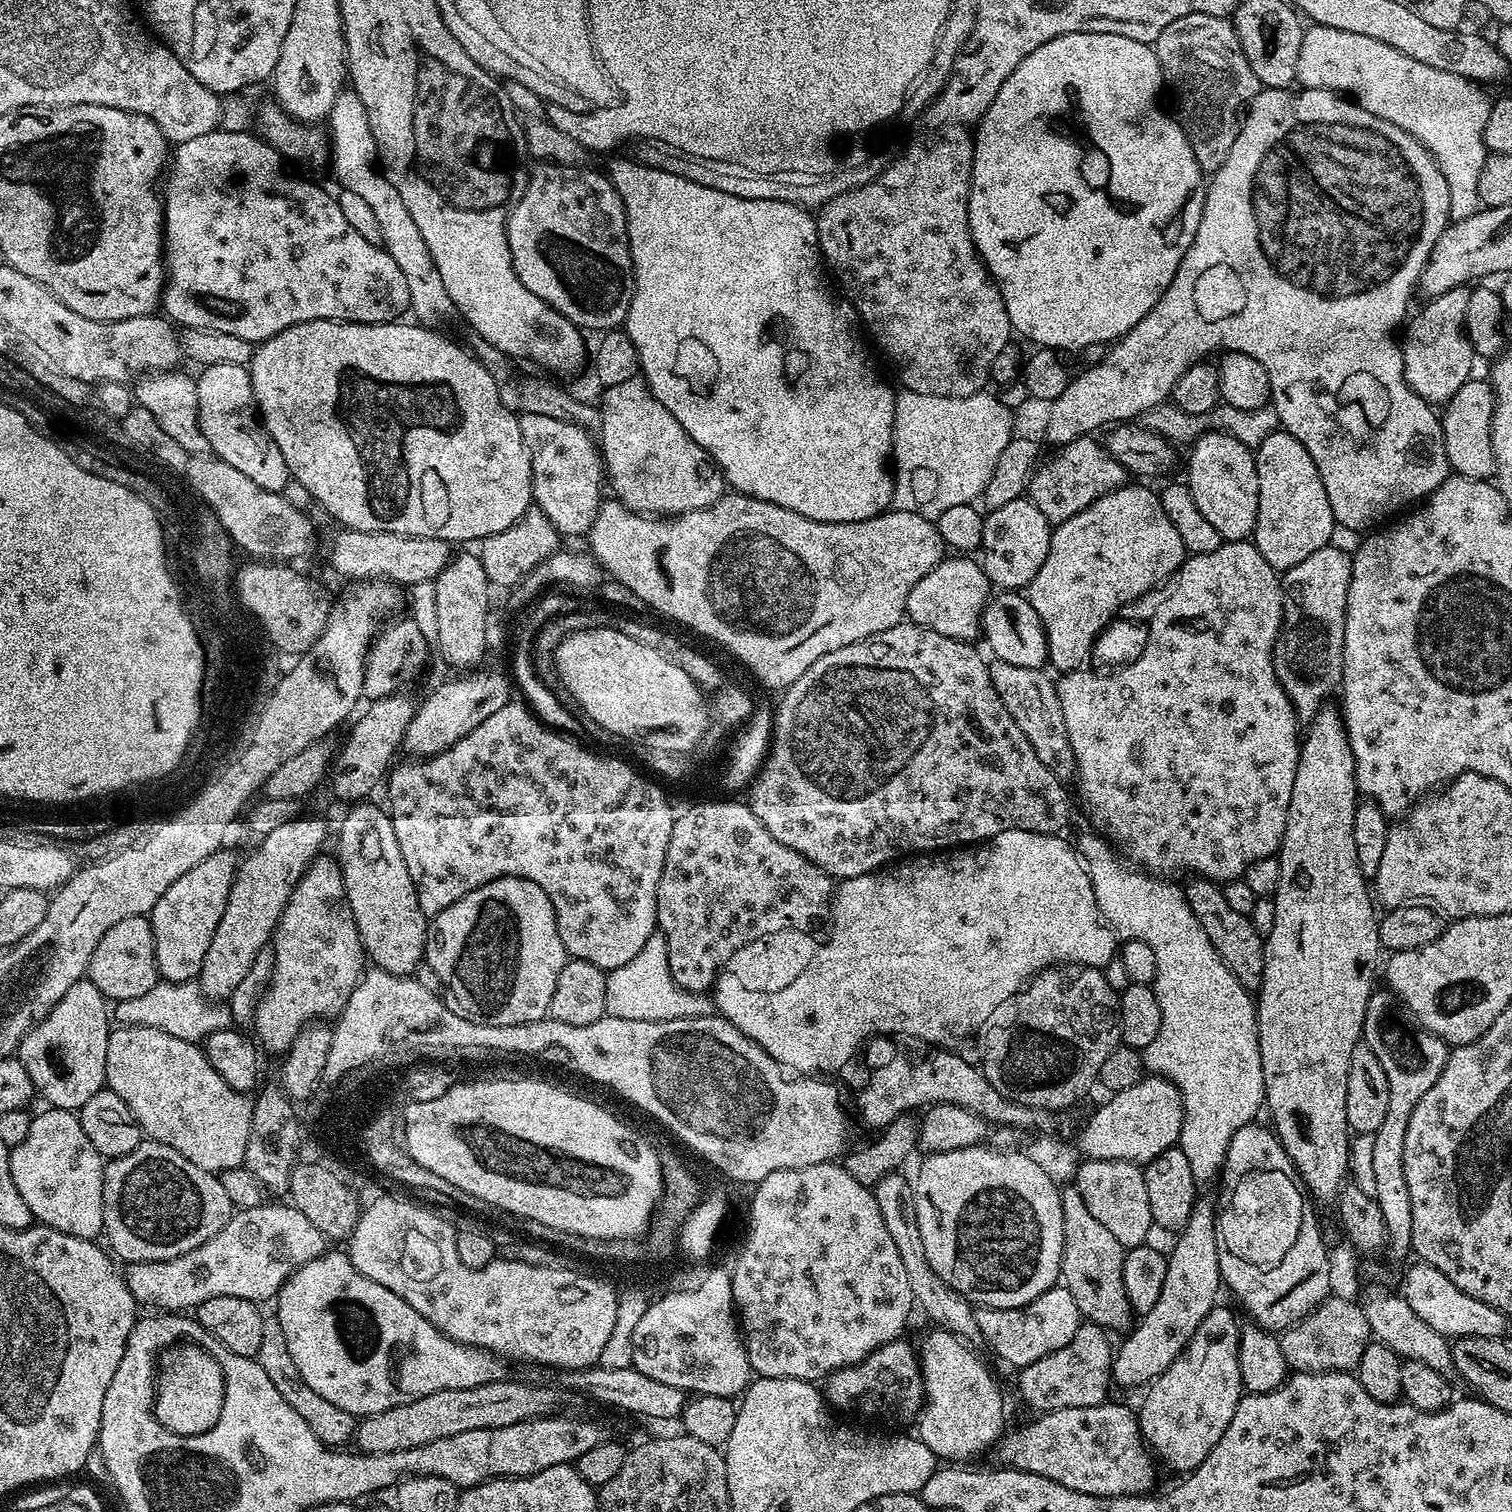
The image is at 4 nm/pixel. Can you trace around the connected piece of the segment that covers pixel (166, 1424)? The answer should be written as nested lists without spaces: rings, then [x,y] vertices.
[[[176,1342],[158,1356],[158,1371],[154,1376],[154,1411],[163,1428],[179,1436],[197,1436],[218,1422],[224,1405],[224,1375],[218,1362],[204,1348],[187,1342]]]

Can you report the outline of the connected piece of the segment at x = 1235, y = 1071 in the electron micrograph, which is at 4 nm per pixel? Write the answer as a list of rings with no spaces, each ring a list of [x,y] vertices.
[[[1164,904],[1164,908],[1160,908],[1160,932],[1156,932],[1156,936],[1152,936],[1152,932],[1148,932],[1146,946],[1150,946],[1150,950],[1154,952],[1154,962],[1157,963],[1156,979],[1152,981],[1150,987],[1156,992],[1162,1022],[1154,1042],[1150,1042],[1150,1046],[1142,1049],[1144,1067],[1149,1073],[1169,1080],[1180,1091],[1184,1117],[1182,1118],[1182,1130],[1180,1131],[1178,1146],[1190,1162],[1190,1174],[1194,1174],[1197,1185],[1204,1186],[1207,1180],[1212,1180],[1215,1176],[1217,1179],[1217,1176],[1221,1173],[1230,1146],[1230,1138],[1234,1138],[1234,1134],[1238,1134],[1238,1130],[1242,1130],[1242,1126],[1253,1123],[1259,1117],[1256,1115],[1262,1112],[1264,1079],[1262,1078],[1262,1058],[1260,1057],[1260,1035],[1256,1029],[1256,1004],[1249,991],[1236,983],[1235,975],[1220,960],[1218,950],[1211,944],[1210,938],[1206,936],[1206,930],[1199,925],[1198,919],[1195,918],[1188,904],[1172,904],[1172,908],[1168,908],[1168,904]]]

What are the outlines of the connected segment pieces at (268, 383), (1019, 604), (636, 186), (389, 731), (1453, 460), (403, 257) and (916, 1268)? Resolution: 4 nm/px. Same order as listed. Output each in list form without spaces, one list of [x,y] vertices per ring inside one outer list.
[[[311,320],[290,326],[269,340],[259,341],[247,365],[258,415],[278,450],[282,450],[289,477],[306,486],[313,501],[317,505],[320,503],[340,526],[359,532],[393,532],[396,536],[479,542],[490,534],[498,534],[514,526],[514,522],[521,520],[528,509],[533,507],[530,450],[522,438],[517,413],[502,402],[500,384],[492,377],[495,375],[488,365],[477,359],[467,347],[459,348],[454,341],[447,340],[442,333],[436,332],[440,330],[416,322],[404,323],[347,324],[345,320]]]
[[[1000,590],[989,599],[984,608],[982,640],[988,643],[995,659],[1010,662],[1010,666],[1043,669],[1048,664],[1048,631],[1042,626],[1042,618],[1038,618],[1038,610],[1019,591]]]
[[[612,160],[606,167],[606,175],[618,190],[626,210],[632,273],[636,279],[626,331],[640,355],[643,379],[658,402],[678,418],[682,430],[707,450],[724,473],[727,487],[739,495],[774,502],[774,506],[794,510],[794,514],[802,514],[802,518],[814,518],[818,522],[862,522],[889,511],[894,500],[894,472],[890,467],[890,457],[897,393],[891,392],[880,381],[880,372],[856,329],[857,321],[852,321],[836,305],[824,281],[825,265],[816,239],[816,216],[809,209],[790,202],[734,198],[734,194],[722,194],[722,190],[698,186],[698,182],[690,182],[678,174],[663,172],[636,160]]]
[[[401,690],[381,700],[371,701],[367,706],[368,713],[352,728],[348,738],[349,756],[344,760],[344,769],[336,778],[336,796],[347,802],[364,802],[376,787],[381,787],[394,761],[396,751],[401,751],[410,722],[416,714],[417,701],[407,696],[407,691]]]
[[[1473,378],[1458,386],[1458,394],[1443,405],[1442,434],[1446,446],[1448,467],[1457,476],[1488,480],[1496,471],[1496,458],[1492,449],[1492,415],[1496,409],[1496,397],[1487,379]]]
[[[342,90],[338,98],[334,98],[334,106],[326,124],[332,127],[330,165],[336,175],[337,185],[354,190],[354,194],[359,194],[374,210],[378,226],[382,226],[382,247],[390,254],[390,258],[394,258],[394,262],[398,262],[398,270],[412,268],[412,272],[418,272],[420,268],[428,268],[432,259],[426,250],[420,252],[422,234],[416,232],[414,218],[410,218],[410,210],[406,210],[402,198],[398,198],[398,190],[394,190],[388,177],[378,167],[378,149],[370,130],[366,106],[362,106],[362,98],[358,98],[354,91]]]
[[[899,1171],[890,1173],[886,1178],[882,1178],[878,1185],[878,1199],[880,1209],[882,1210],[882,1218],[886,1230],[890,1230],[890,1238],[894,1238],[894,1246],[898,1246],[898,1258],[902,1258],[902,1266],[906,1266],[906,1278],[910,1282],[910,1290],[912,1291],[912,1299],[915,1307],[920,1308],[933,1321],[931,1322],[937,1328],[944,1328],[948,1332],[953,1332],[961,1340],[969,1342],[975,1341],[980,1335],[978,1330],[978,1322],[976,1321],[976,1308],[964,1296],[960,1296],[950,1286],[946,1286],[936,1274],[934,1270],[930,1270],[930,1264],[926,1262],[926,1250],[922,1247],[922,1234],[918,1234],[918,1222],[916,1218],[916,1197],[914,1195],[913,1185],[904,1176],[900,1176]]]

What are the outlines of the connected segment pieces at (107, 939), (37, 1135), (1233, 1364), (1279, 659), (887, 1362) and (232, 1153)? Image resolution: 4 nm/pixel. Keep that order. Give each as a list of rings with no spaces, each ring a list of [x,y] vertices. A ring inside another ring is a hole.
[[[135,916],[118,922],[118,926],[112,926],[94,950],[86,976],[112,1002],[140,998],[150,991],[158,983],[151,919],[148,916]]]
[[[51,1106],[45,1109],[45,1112],[37,1111],[33,1115],[30,1134],[17,1148],[11,1149],[10,1174],[14,1178],[14,1186],[18,1186],[18,1194],[22,1194],[22,1202],[30,1206],[33,1217],[43,1227],[53,1228],[83,1240],[96,1240],[104,1232],[102,1186],[105,1157],[101,1156],[98,1150],[94,1150],[94,1142],[86,1138],[86,1130],[82,1130],[79,1115],[75,1111]]]
[[[1223,1306],[1212,1308],[1198,1326],[1198,1330],[1190,1338],[1188,1346],[1182,1350],[1170,1367],[1147,1385],[1144,1405],[1138,1408],[1140,1434],[1144,1443],[1154,1453],[1155,1459],[1160,1460],[1168,1468],[1173,1468],[1179,1474],[1191,1473],[1203,1460],[1210,1450],[1222,1438],[1226,1426],[1230,1426],[1230,1418],[1234,1418],[1234,1410],[1242,1395],[1240,1382],[1240,1330],[1232,1312]]]
[[[1334,547],[1314,550],[1310,558],[1298,562],[1282,576],[1284,589],[1284,621],[1280,624],[1280,635],[1276,638],[1276,651],[1272,654],[1272,665],[1282,690],[1290,698],[1297,717],[1311,722],[1316,711],[1325,707],[1328,695],[1341,687],[1344,679],[1344,635],[1346,634],[1346,594],[1350,590],[1352,557]]]
[[[901,1338],[874,1350],[861,1364],[840,1368],[827,1377],[826,1399],[833,1409],[881,1416],[884,1420],[912,1420],[919,1417],[926,1393],[920,1358],[915,1347]]]
[[[146,1025],[113,1027],[108,1034],[104,1079],[107,1088],[130,1106],[130,1114],[134,1114],[147,1139],[170,1146],[170,1150],[178,1150],[182,1158],[213,1174],[245,1163],[248,1136],[252,1133],[253,1101],[245,1093],[233,1090],[222,1079],[218,1070],[210,1066],[205,1049],[199,1043],[176,1038]]]

